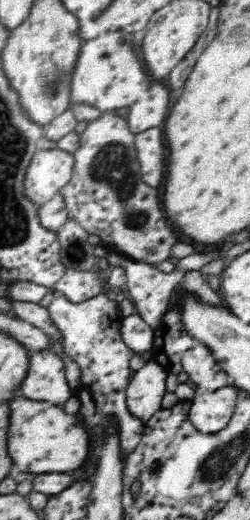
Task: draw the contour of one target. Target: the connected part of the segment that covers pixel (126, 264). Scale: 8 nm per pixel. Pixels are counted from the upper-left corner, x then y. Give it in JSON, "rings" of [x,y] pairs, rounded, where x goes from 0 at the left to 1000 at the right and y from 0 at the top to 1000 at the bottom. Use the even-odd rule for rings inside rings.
{"rings":[[[880,473],[864,481],[784,483],[728,498],[700,502],[700,513],[672,523],[640,523],[624,512],[576,506],[572,502],[540,502],[516,494],[500,494],[480,487],[424,487],[420,498],[436,517],[448,521],[456,515],[496,515],[496,525],[508,537],[508,554],[516,562],[516,575],[532,583],[536,596],[612,635],[648,617],[656,604],[672,598],[672,571],[700,552],[736,542],[740,525],[756,521],[804,521],[808,513],[840,506],[848,498],[864,498],[880,490],[896,475]]]}

